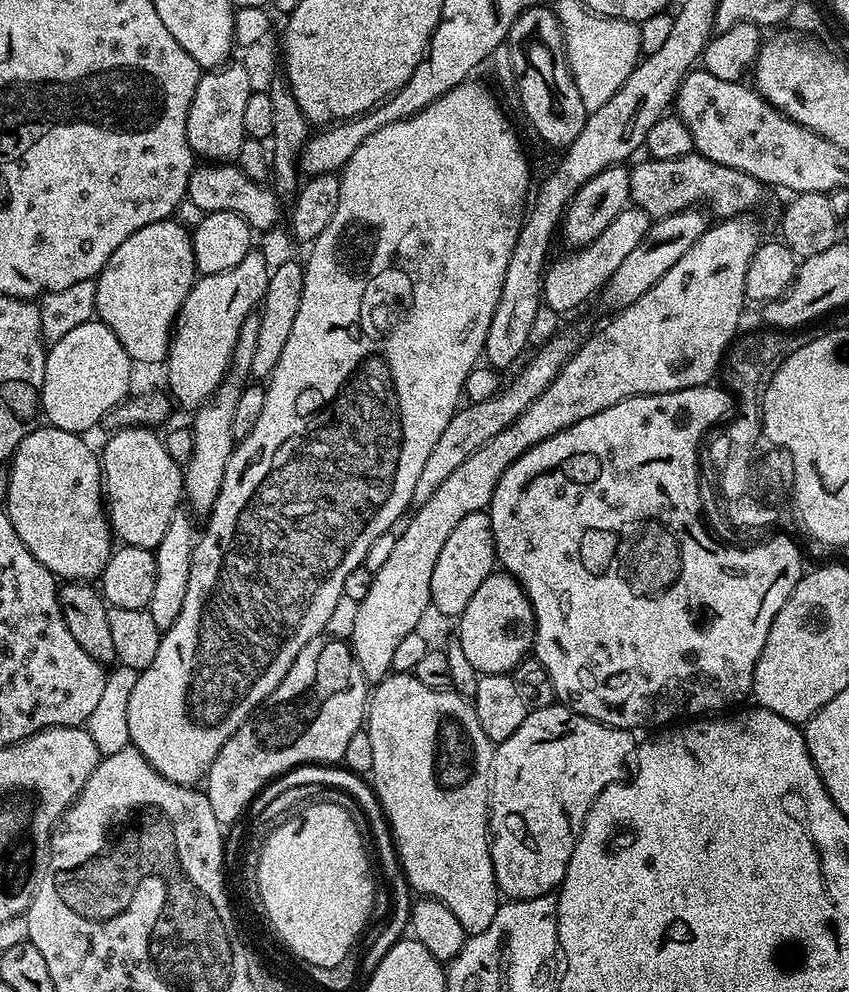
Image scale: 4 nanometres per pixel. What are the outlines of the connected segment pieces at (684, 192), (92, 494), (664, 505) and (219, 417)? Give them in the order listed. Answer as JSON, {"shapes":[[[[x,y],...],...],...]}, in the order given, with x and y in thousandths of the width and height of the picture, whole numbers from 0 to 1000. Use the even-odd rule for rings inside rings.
{"shapes":[[[[816,155],[788,161],[759,159],[755,165],[743,166],[741,199],[748,209],[755,210],[769,220],[788,218],[809,210],[821,209],[830,202],[834,206],[843,206],[845,219],[867,220],[881,216],[886,209],[899,200],[901,186],[883,175],[865,171],[860,167],[850,167],[846,163],[836,163],[836,159]]],[[[60,429],[39,430],[26,442],[12,461],[7,515],[21,542],[59,575],[62,581],[75,587],[108,587],[122,578],[125,567],[134,555],[134,541],[127,530],[127,518],[122,507],[122,490],[118,475],[118,461],[99,445],[98,439],[79,435]]],[[[837,386],[784,397],[743,399],[704,417],[695,417],[695,421],[686,421],[686,425],[676,425],[676,429],[634,446],[609,462],[591,478],[574,513],[575,521],[580,523],[588,572],[615,590],[631,620],[629,661],[645,677],[654,705],[675,718],[707,730],[717,730],[720,734],[750,736],[762,730],[787,732],[802,724],[829,724],[875,711],[875,706],[886,702],[888,671],[893,659],[898,659],[898,651],[902,651],[902,639],[907,639],[916,615],[921,615],[926,603],[931,603],[935,591],[940,591],[949,576],[936,543],[909,544],[909,548],[900,548],[900,552],[890,552],[890,556],[857,556],[843,552],[845,541],[834,537],[833,530],[824,525],[824,476],[820,473],[820,451],[829,434],[854,418],[853,423],[865,411],[862,396],[853,389],[843,390]]],[[[297,313],[292,320],[282,324],[280,345],[273,354],[273,364],[269,370],[269,376],[264,383],[252,393],[252,397],[230,412],[231,419],[224,424],[226,441],[229,442],[229,454],[224,458],[224,466],[216,469],[217,478],[217,504],[220,511],[232,521],[243,522],[250,517],[252,506],[261,494],[261,482],[266,478],[266,470],[273,461],[273,453],[278,451],[279,444],[276,442],[276,413],[280,410],[280,401],[285,401],[285,393],[294,386],[294,376],[299,365],[299,349],[304,347],[305,314]]]]}

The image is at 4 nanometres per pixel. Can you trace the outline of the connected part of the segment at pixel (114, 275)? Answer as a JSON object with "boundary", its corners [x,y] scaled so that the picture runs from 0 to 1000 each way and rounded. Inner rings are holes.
{"boundary":[[[211,221],[187,222],[158,232],[113,279],[113,319],[144,345],[161,368],[197,364],[207,318],[233,281],[226,235]]]}

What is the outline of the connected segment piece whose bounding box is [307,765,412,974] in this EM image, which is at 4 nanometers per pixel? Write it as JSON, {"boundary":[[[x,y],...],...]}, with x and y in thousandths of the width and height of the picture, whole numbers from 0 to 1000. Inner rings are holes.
{"boundary":[[[369,771],[362,775],[362,778],[364,782],[362,785],[366,787],[366,789],[389,791],[395,794],[400,794],[405,798],[413,800],[415,803],[418,804],[424,810],[429,820],[432,822],[435,833],[437,835],[438,848],[441,848],[443,852],[443,865],[446,865],[450,879],[459,889],[459,893],[462,895],[462,921],[457,929],[439,946],[435,958],[429,962],[425,961],[424,964],[425,979],[428,981],[436,982],[444,976],[449,967],[455,964],[468,949],[477,943],[484,924],[485,899],[481,894],[481,888],[478,887],[475,881],[475,876],[471,873],[470,863],[466,860],[465,851],[462,847],[462,839],[457,834],[456,822],[449,814],[448,808],[443,803],[443,799],[437,794],[437,791],[425,781],[411,778],[406,774],[399,774],[396,772]]]}

